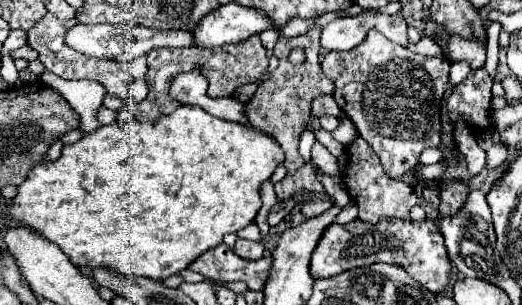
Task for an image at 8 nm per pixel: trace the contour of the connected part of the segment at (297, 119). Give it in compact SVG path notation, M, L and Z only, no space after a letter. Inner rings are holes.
M319 28L309 30L305 36L299 38L285 38L281 36L277 46L273 48L275 56L281 58L281 64L277 70L273 70L269 74L269 78L265 82L259 84L255 96L245 104L245 116L249 120L249 124L253 128L265 130L271 136L275 136L283 150L285 150L285 168L287 172L297 172L299 168L303 168L305 160L299 154L299 138L303 134L303 130L307 130L309 118L311 118L311 102L317 96L323 94L333 94L335 86L333 80L329 80L323 72L321 72L321 64L319 64ZM301 48L305 52L305 62L303 64L291 64L287 58L291 54L291 50Z

